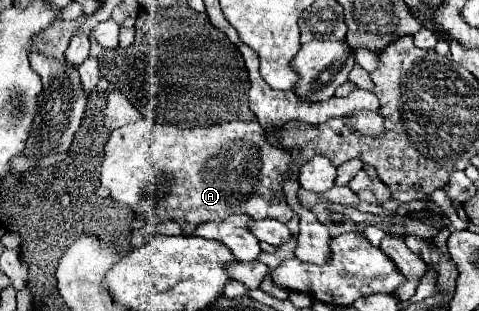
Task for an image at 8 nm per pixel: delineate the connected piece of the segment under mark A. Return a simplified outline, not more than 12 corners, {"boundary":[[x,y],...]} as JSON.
{"boundary":[[256,121],[110,133],[100,185],[184,235],[288,223],[290,155]]}

